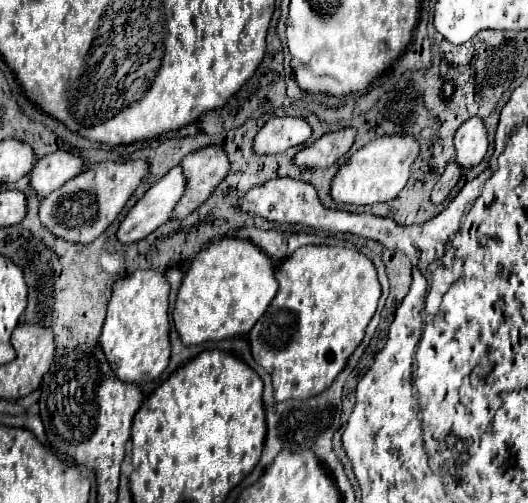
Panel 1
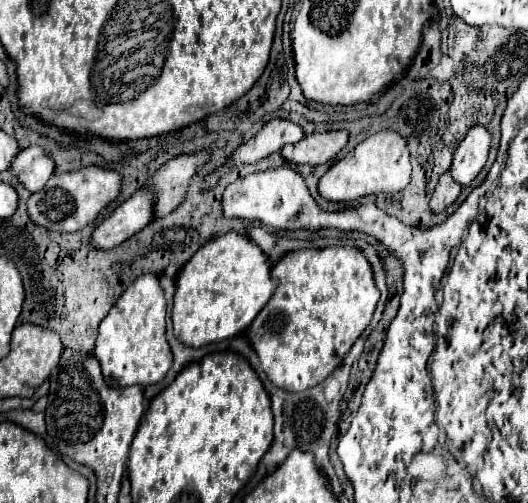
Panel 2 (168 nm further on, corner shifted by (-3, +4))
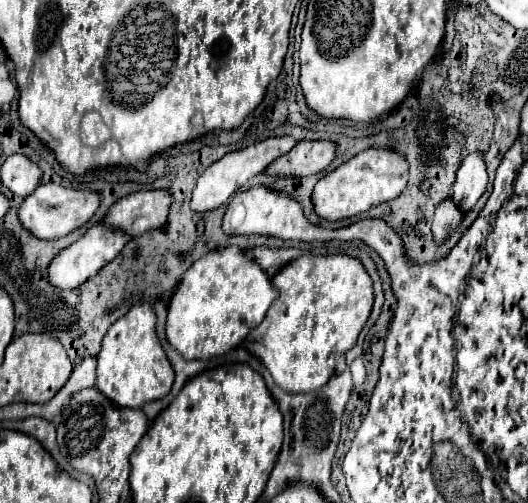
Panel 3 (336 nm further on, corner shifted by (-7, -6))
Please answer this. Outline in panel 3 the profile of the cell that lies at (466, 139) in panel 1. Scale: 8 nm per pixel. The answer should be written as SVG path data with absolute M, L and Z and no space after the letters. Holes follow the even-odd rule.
M473 152L461 162L457 170L457 180L453 184L451 198L463 212L467 212L483 196L485 186L487 186L487 168L483 156L479 152Z

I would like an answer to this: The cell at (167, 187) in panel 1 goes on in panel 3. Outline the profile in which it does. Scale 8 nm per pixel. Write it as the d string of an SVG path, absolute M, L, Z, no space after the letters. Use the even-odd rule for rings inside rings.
M97 224L97 226L89 228L85 236L81 236L75 244L71 244L69 248L65 248L63 252L59 252L53 258L53 262L49 266L49 282L57 288L77 288L87 278L95 276L105 264L113 262L129 240L131 240L131 236L123 234L121 230L111 230L111 226Z

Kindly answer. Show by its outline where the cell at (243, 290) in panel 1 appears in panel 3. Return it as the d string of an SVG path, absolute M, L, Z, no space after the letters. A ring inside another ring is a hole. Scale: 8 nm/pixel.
M237 246L213 250L201 256L183 274L169 304L165 336L185 360L209 360L221 356L239 346L249 330L261 324L275 296L277 292L271 286L269 276Z

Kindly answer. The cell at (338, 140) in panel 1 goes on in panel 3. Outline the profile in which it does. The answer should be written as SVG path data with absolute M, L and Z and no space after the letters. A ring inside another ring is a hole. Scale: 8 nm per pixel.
M297 142L289 154L279 156L265 172L273 176L311 176L325 170L333 162L335 152L335 142Z

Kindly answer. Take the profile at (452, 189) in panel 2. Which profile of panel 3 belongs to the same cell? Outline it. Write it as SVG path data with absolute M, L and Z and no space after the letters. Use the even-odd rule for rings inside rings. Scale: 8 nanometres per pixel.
M451 198L443 200L437 206L433 218L433 236L437 238L437 242L443 242L451 232L455 232L461 220L463 220L463 212L457 208L457 204Z

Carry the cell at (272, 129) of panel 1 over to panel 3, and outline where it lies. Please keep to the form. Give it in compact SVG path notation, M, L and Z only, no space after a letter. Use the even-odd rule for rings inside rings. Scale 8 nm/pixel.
M275 136L275 138L267 138L263 142L257 142L257 144L251 144L243 150L237 150L237 152L231 152L231 154L225 154L221 160L213 162L197 180L197 186L193 190L193 198L191 198L191 208L195 212L209 212L209 210L215 210L219 206L223 206L239 188L243 188L255 174L263 172L273 160L277 160L279 156L287 154L293 146L297 144L295 138L291 136Z

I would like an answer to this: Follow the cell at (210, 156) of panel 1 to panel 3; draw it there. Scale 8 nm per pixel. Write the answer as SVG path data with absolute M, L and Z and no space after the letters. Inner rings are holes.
M159 188L151 192L135 192L109 208L105 224L123 230L129 236L141 236L143 232L159 228L167 222L169 206L171 190Z

